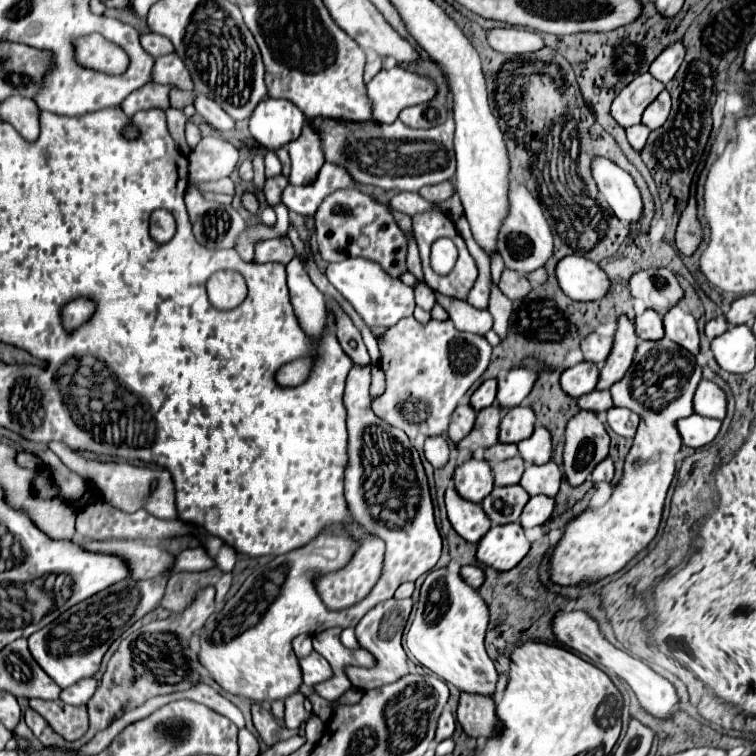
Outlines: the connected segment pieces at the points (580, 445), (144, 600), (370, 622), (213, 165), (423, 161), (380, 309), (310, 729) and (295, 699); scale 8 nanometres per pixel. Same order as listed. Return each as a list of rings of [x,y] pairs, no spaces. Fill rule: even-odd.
[[[578,412],[566,426],[566,444],[562,454],[564,478],[570,486],[580,486],[608,456],[610,436],[594,412]]]
[[[166,574],[138,582],[126,578],[90,596],[88,600],[72,606],[70,610],[62,612],[60,618],[56,618],[54,622],[50,622],[48,626],[44,626],[42,630],[34,632],[28,638],[28,646],[34,660],[60,688],[68,688],[82,678],[94,676],[100,668],[102,656],[106,654],[108,646],[116,638],[120,638],[136,620],[140,620],[144,614],[158,606],[166,582],[168,582]]]
[[[390,598],[390,600],[384,600],[380,604],[376,604],[370,614],[366,614],[358,626],[356,626],[356,638],[358,638],[358,644],[360,648],[368,650],[376,664],[374,668],[348,668],[346,674],[352,682],[354,688],[362,690],[362,692],[368,692],[368,690],[374,690],[374,688],[382,688],[384,684],[390,684],[390,682],[396,682],[398,678],[406,676],[410,670],[408,670],[408,664],[406,664],[406,652],[402,650],[402,632],[404,632],[404,626],[408,622],[408,616],[412,612],[412,598],[404,598],[404,600],[398,600],[398,598]]]
[[[202,138],[202,142],[188,154],[190,180],[211,182],[230,176],[238,167],[239,151],[222,138]]]
[[[316,118],[310,124],[322,134],[322,146],[326,146],[326,162],[336,162],[344,166],[356,184],[372,184],[384,190],[408,190],[418,192],[422,186],[440,184],[452,180],[456,172],[454,156],[454,118],[448,118],[444,126],[430,130],[414,130],[396,120],[394,124],[378,122],[346,122]],[[388,154],[388,158],[386,158]],[[372,166],[372,170],[370,170]]]
[[[346,258],[346,262],[332,262],[326,268],[326,278],[352,304],[352,308],[358,312],[358,316],[368,328],[394,326],[398,320],[412,316],[414,312],[414,290],[400,280],[386,276],[386,272],[380,270],[380,266],[374,262],[358,258]]]
[[[312,716],[306,724],[306,738],[308,738],[308,744],[316,744],[324,734],[324,722],[318,718],[318,716]]]
[[[298,690],[294,696],[286,698],[284,702],[286,702],[286,716],[284,716],[286,728],[290,728],[290,730],[298,730],[300,724],[312,716],[312,714],[306,712],[304,706],[302,706],[302,704],[304,704],[304,694]]]

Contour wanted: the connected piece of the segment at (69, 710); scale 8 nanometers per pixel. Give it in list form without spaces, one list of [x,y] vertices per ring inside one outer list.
[[[34,698],[30,700],[30,708],[36,710],[48,722],[48,726],[64,740],[78,740],[88,730],[86,706],[68,706],[62,700],[42,702]]]

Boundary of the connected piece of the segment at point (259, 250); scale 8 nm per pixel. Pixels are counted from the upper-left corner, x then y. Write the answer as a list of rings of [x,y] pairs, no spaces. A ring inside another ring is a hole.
[[[290,238],[286,240],[262,240],[255,245],[254,261],[260,264],[280,262],[286,264],[294,256]]]

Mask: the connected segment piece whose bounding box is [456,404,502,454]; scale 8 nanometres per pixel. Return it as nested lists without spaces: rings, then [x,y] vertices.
[[[490,406],[488,410],[480,410],[474,430],[456,444],[458,450],[468,450],[470,454],[474,454],[478,448],[490,448],[498,442],[498,426],[500,426],[500,416],[502,410],[498,410],[498,406]]]

